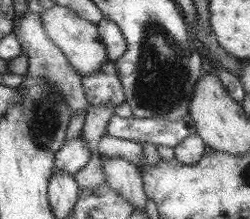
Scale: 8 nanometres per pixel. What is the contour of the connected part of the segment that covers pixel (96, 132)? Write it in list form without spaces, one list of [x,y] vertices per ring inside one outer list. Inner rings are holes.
[[[104,104],[103,106],[88,105],[88,110],[84,114],[84,124],[81,130],[81,139],[86,149],[91,155],[98,152],[99,140],[105,136],[106,120],[113,114],[113,108]]]

